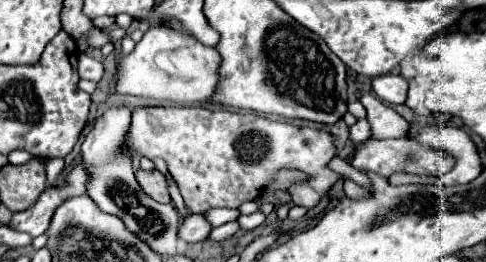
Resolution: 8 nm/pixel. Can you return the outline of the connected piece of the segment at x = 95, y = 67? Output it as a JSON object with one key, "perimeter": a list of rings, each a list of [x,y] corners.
{"perimeter":[[[82,53],[78,59],[78,75],[80,79],[90,79],[90,81],[100,81],[102,77],[102,65],[90,57],[88,53]]]}

